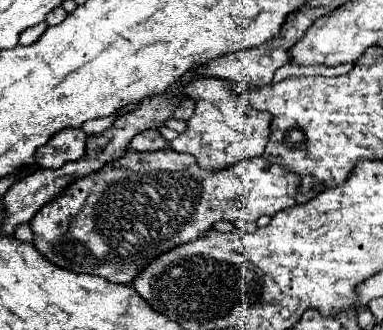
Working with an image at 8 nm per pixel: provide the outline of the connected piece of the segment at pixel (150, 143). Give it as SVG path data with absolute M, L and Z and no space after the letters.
M148 129L148 133L138 133L138 137L134 137L134 141L130 143L130 147L134 151L158 151L158 149L166 149L166 141L160 135L158 129Z

